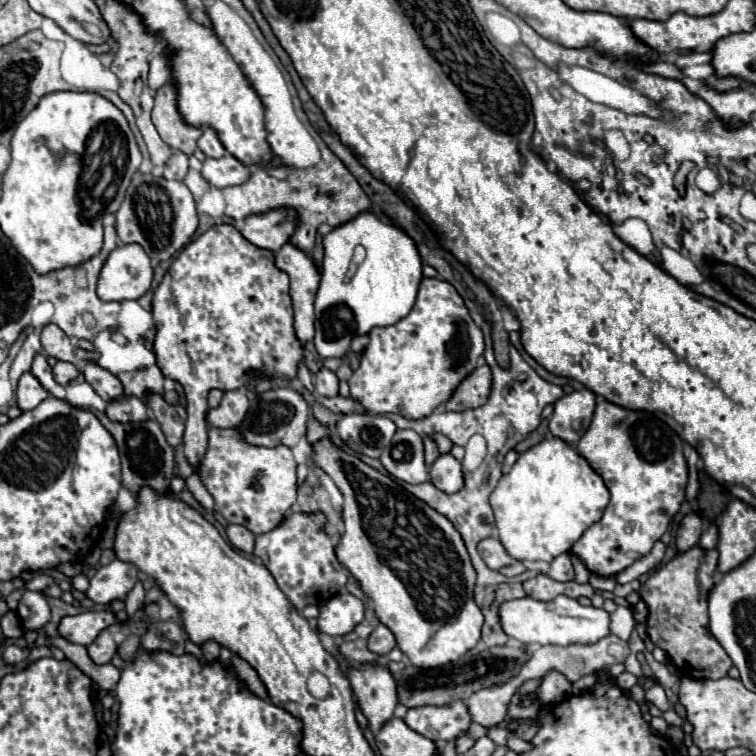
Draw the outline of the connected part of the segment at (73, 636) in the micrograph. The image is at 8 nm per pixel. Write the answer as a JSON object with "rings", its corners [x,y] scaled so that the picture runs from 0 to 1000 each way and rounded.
{"rings":[[[136,806],[136,808],[112,808],[107,813],[86,816],[78,827],[78,837],[102,853],[120,853],[134,835],[139,835],[144,827],[155,821],[152,811]]]}

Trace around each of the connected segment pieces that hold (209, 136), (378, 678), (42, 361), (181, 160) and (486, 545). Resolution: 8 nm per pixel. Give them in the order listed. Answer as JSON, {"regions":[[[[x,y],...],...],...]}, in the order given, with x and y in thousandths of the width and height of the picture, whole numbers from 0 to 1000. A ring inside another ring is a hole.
{"regions":[[[[266,171],[269,179],[266,184],[261,187],[261,194],[274,205],[274,208],[282,208],[282,210],[290,210],[298,205],[298,197],[295,192],[287,187],[287,179],[282,176],[282,171]]],[[[493,880],[491,885],[459,885],[456,888],[470,922],[475,925],[475,935],[485,948],[488,962],[499,970],[507,956],[520,948],[520,938],[525,933],[525,909],[522,898],[509,880]]],[[[49,470],[49,472],[46,472],[41,493],[52,501],[52,507],[57,509],[60,517],[65,517],[70,525],[86,528],[86,515],[73,507],[73,501],[70,501],[70,496],[67,496],[67,485],[65,485],[65,480],[62,480],[62,475],[60,475],[57,470]]],[[[229,200],[224,213],[216,221],[216,234],[218,237],[231,237],[231,239],[242,239],[245,231],[250,226],[250,208],[239,200]]],[[[652,710],[636,716],[634,731],[636,731],[642,747],[644,747],[647,753],[652,753],[652,755],[660,755],[663,750],[679,745],[679,737],[673,737],[673,734],[668,731],[665,721],[663,721],[657,713],[652,713]]]]}

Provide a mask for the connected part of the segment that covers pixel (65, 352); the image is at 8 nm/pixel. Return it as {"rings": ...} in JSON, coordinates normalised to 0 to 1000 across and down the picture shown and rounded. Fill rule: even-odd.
{"rings":[[[62,430],[54,438],[54,456],[57,456],[60,470],[73,472],[78,478],[91,478],[91,480],[102,483],[104,488],[110,485],[110,478],[104,478],[99,470],[99,459],[97,459],[94,448],[75,430]]]}

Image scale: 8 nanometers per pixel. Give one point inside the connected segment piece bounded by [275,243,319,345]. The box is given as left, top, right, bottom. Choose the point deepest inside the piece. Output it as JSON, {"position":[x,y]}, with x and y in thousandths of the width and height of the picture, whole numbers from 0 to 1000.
{"position":[401,368]}

